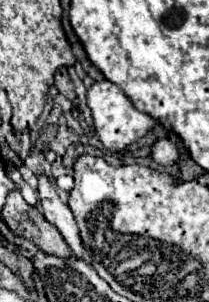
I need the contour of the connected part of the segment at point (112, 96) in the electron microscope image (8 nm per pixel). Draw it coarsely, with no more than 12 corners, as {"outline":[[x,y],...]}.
{"outline":[[106,79],[86,103],[106,149],[126,149],[156,123]]}

